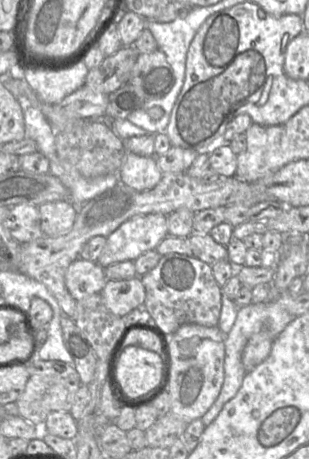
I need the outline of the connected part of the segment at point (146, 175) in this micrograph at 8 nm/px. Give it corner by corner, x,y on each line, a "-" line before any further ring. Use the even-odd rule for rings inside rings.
126,153
118,173
121,183
138,192
151,190
162,177
155,156
142,157
133,153

